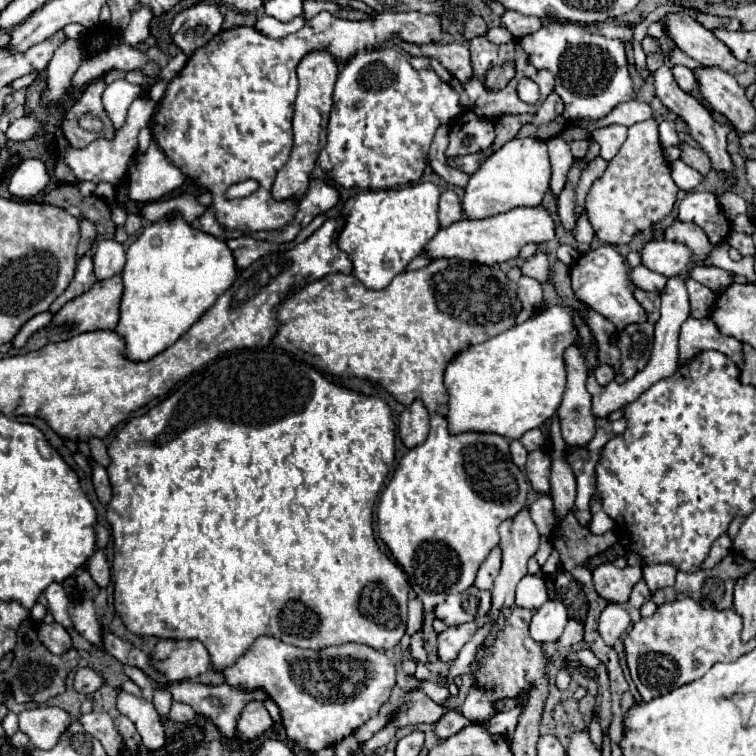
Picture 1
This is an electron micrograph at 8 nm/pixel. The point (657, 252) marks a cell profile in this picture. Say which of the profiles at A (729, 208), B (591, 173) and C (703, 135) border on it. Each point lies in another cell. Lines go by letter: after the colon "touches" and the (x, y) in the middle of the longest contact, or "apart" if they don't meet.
A: apart
B: apart
C: apart

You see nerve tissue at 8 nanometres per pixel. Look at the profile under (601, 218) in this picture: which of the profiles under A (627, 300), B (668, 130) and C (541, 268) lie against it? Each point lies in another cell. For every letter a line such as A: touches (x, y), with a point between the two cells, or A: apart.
A: touches (610, 243)
B: touches (658, 137)
C: apart

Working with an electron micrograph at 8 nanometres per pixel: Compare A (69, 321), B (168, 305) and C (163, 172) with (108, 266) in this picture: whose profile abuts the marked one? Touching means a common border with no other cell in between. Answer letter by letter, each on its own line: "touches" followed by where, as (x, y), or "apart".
A: touches (109, 277)
B: touches (125, 262)
C: apart

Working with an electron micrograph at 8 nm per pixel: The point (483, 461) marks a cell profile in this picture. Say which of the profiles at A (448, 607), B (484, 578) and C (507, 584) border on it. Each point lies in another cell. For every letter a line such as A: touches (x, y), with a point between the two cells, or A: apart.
A: touches (452, 594)
B: touches (482, 562)
C: touches (503, 521)

